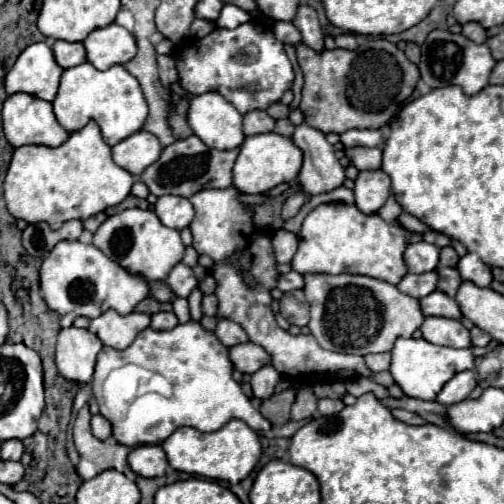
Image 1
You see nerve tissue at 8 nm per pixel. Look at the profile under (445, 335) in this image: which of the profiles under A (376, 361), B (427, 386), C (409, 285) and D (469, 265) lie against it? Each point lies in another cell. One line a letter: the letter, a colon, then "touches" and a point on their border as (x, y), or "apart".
A: apart
B: touches (444, 345)
C: apart
D: apart

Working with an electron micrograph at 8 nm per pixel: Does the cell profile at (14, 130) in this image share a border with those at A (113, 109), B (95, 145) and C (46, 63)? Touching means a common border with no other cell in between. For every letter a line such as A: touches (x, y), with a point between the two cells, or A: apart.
A: touches (57, 119)
B: touches (44, 145)
C: touches (31, 95)

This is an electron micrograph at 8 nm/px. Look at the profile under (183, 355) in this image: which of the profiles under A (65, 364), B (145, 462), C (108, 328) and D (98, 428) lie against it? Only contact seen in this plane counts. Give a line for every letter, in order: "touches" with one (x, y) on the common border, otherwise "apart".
A: touches (98, 354)
B: touches (145, 444)
C: touches (128, 345)
D: touches (110, 424)

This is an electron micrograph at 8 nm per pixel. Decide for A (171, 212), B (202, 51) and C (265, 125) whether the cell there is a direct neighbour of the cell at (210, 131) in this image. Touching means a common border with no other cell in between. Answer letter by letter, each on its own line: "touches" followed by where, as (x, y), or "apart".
A: apart
B: touches (223, 97)
C: touches (242, 126)

